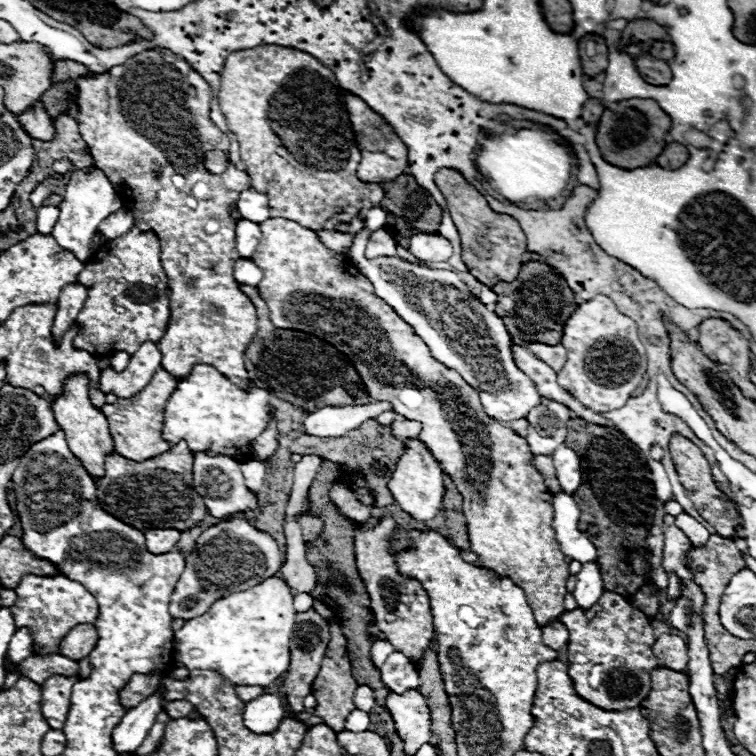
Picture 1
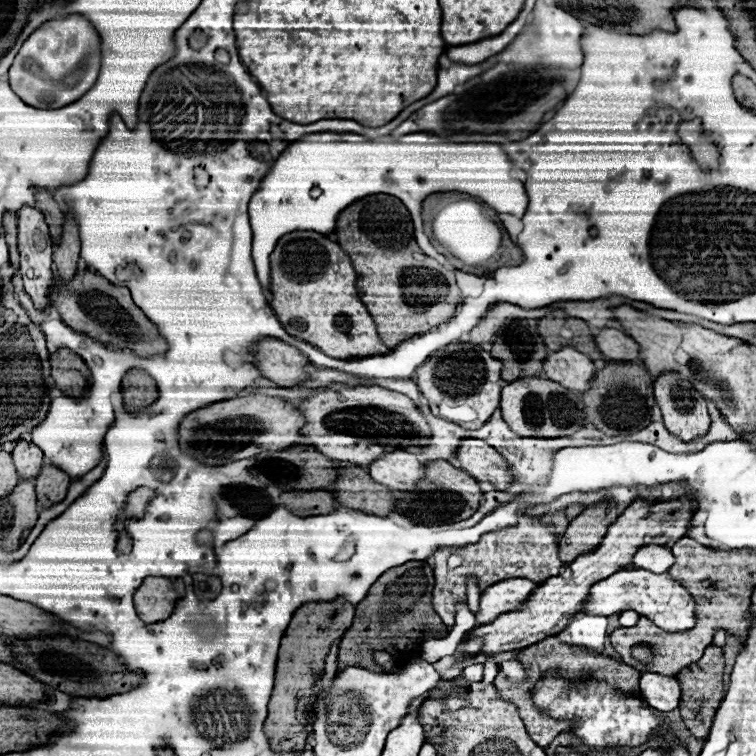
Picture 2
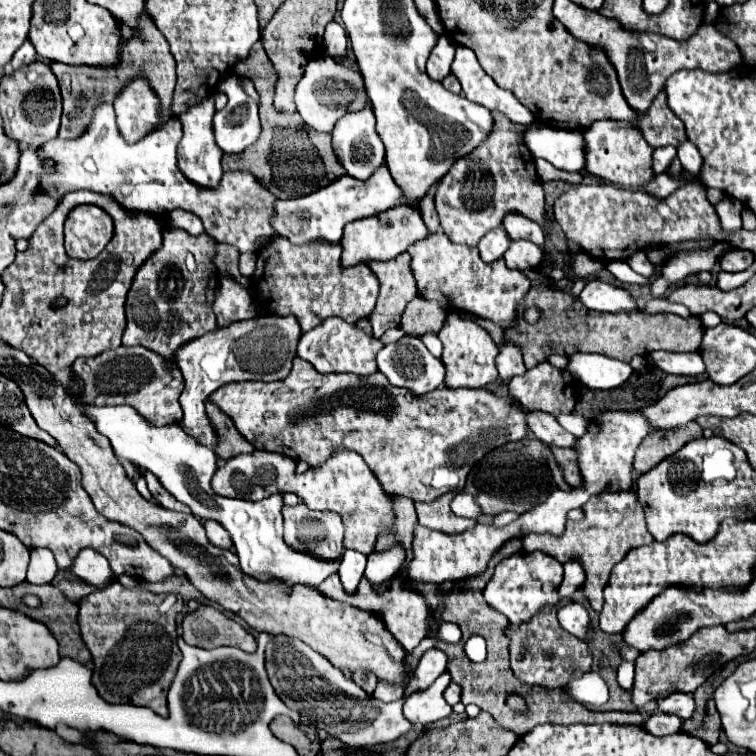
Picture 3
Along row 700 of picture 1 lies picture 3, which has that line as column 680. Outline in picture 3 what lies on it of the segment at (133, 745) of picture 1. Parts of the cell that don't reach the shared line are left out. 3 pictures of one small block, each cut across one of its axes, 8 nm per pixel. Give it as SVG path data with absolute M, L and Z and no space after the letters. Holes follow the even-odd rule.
M686 140L684 144L678 144L678 158L682 162L682 168L688 168L688 172L698 176L700 166L702 166L702 156L700 156L700 152L698 152L694 142Z

